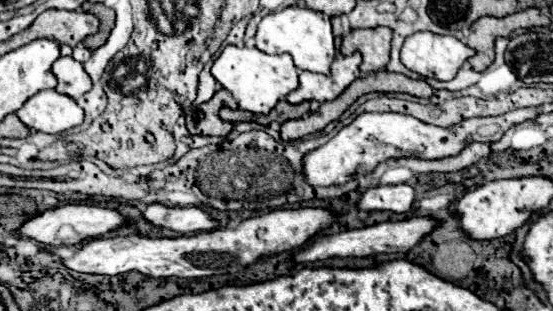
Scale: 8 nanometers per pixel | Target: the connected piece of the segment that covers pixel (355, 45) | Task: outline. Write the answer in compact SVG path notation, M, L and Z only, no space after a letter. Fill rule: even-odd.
M353 29L343 37L341 53L351 55L359 51L363 55L361 71L377 71L385 69L389 63L389 45L391 45L391 29Z

